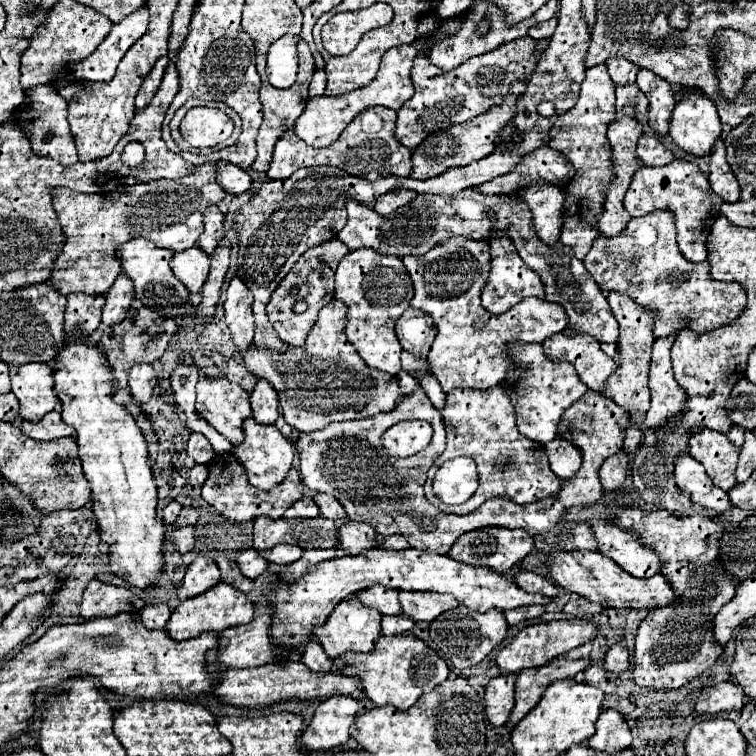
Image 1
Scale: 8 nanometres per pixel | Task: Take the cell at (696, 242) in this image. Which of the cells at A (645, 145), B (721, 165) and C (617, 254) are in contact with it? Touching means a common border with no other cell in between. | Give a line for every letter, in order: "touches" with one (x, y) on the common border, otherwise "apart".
A: touches (660, 165)
B: touches (713, 190)
C: touches (675, 230)

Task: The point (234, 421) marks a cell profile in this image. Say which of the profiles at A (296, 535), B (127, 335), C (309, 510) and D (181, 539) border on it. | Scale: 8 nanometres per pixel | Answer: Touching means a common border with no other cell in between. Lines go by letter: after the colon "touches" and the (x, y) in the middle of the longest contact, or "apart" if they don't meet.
A: apart
B: apart
C: apart
D: apart

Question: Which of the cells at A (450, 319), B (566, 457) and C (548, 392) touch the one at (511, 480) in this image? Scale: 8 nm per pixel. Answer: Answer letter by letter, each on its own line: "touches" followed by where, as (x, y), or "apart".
A: touches (473, 387)
B: touches (549, 463)
C: touches (515, 414)

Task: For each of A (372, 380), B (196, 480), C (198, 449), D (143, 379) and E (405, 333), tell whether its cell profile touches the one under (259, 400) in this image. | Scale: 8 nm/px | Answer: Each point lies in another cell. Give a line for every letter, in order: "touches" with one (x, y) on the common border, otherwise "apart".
A: touches (275, 392)
B: apart
C: apart
D: apart
E: apart

